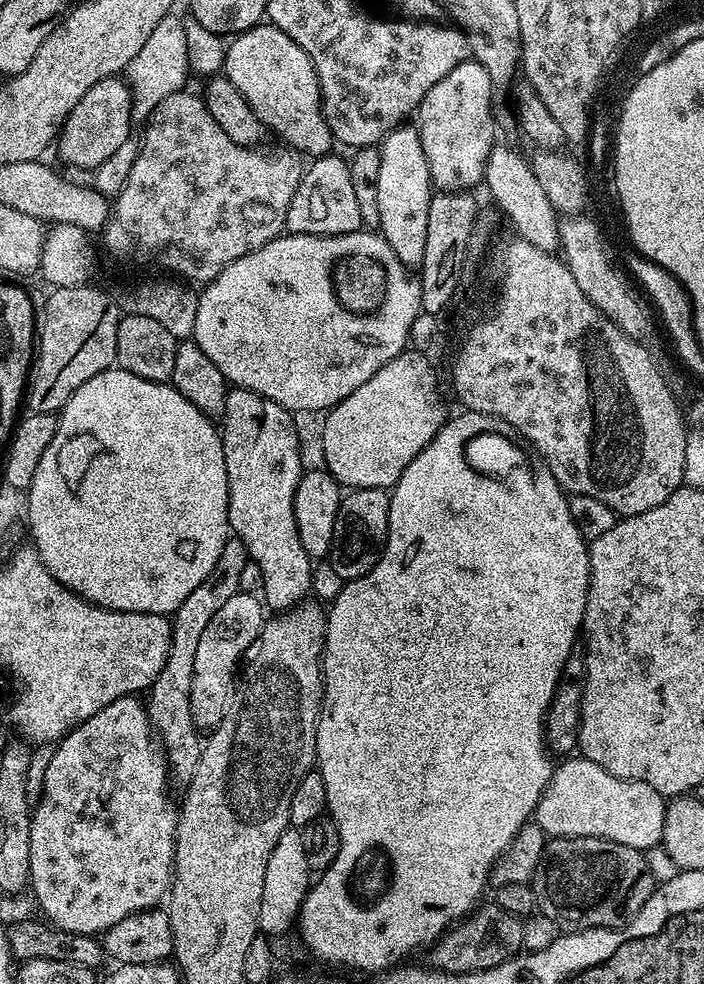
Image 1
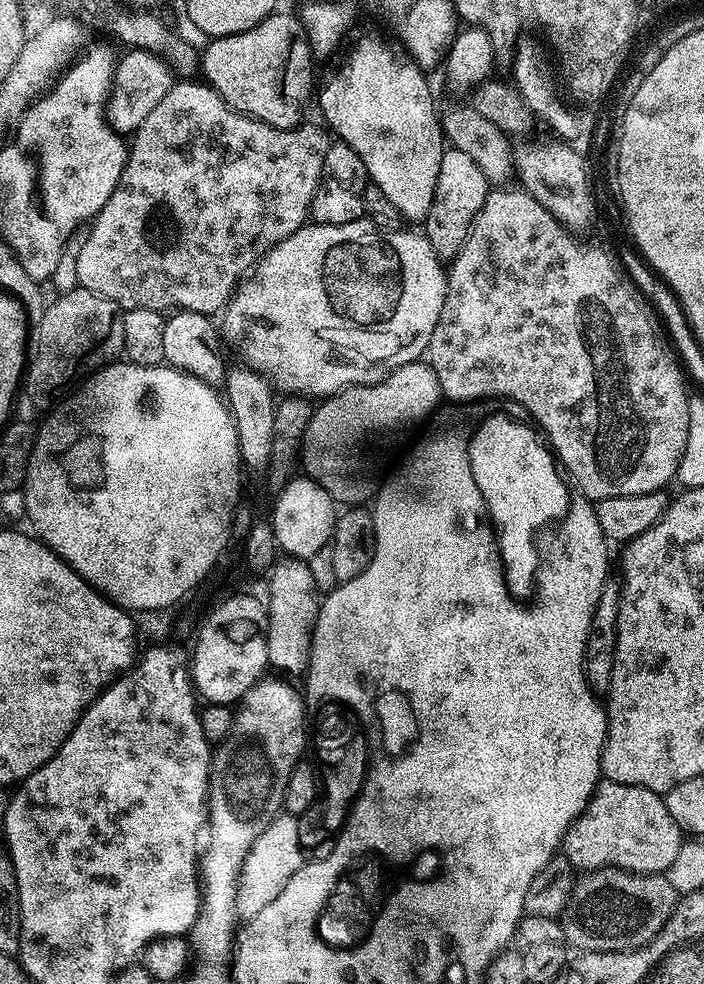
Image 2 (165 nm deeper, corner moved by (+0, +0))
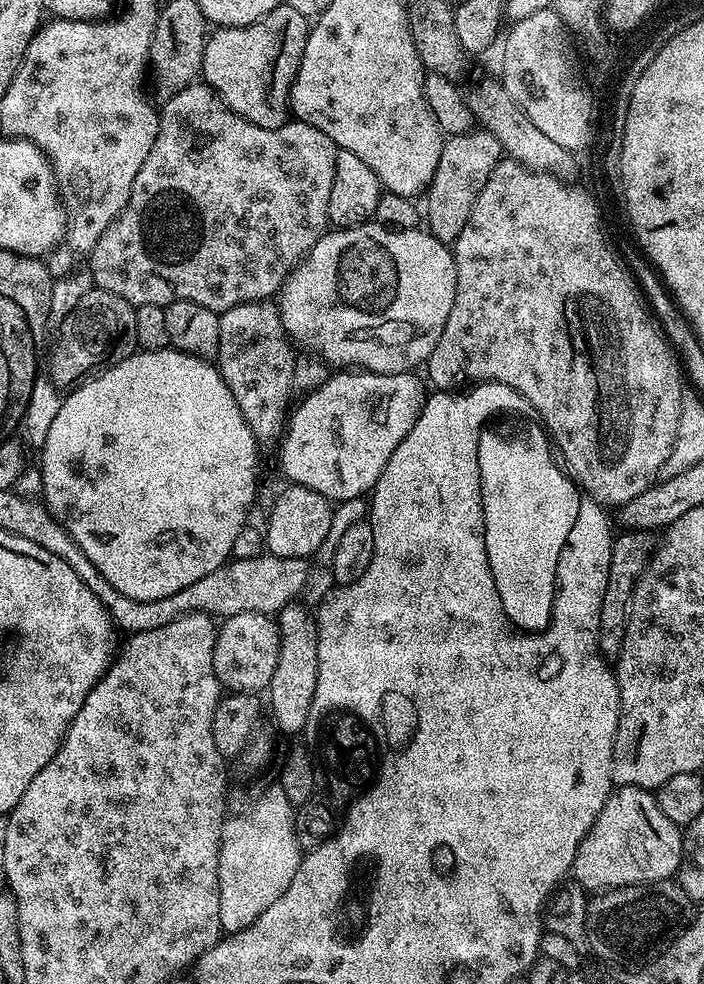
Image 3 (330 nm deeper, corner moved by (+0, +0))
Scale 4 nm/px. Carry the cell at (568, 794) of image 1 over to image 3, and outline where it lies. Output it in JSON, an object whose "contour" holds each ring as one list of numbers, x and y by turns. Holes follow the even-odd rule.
{"contour":[[620,786,608,797,602,814,580,843,571,875,585,893,603,894,613,888,667,881,681,871,683,856,681,825,666,818,659,799,649,789]]}

